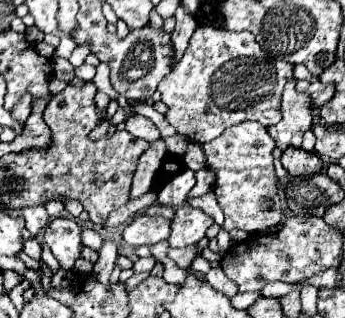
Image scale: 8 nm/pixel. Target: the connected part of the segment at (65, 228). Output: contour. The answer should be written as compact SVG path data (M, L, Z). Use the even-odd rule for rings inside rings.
M55 218L45 226L45 244L51 248L63 270L71 270L75 260L81 256L79 224L69 218Z

